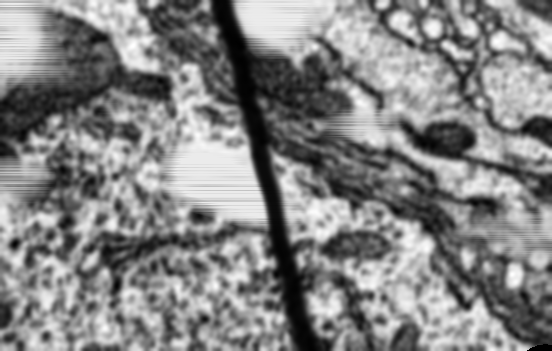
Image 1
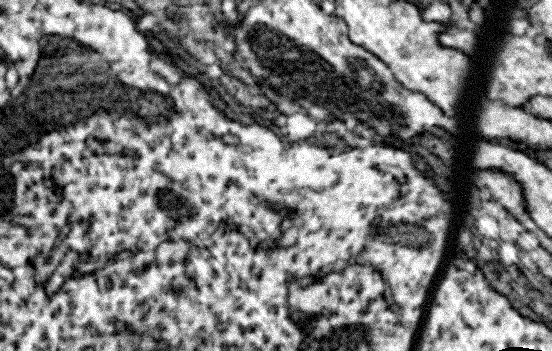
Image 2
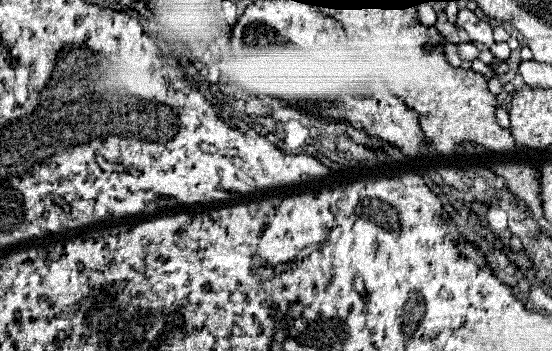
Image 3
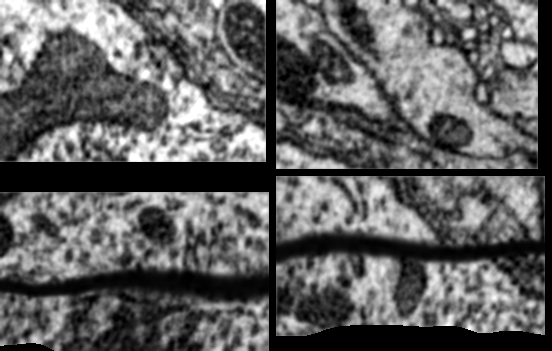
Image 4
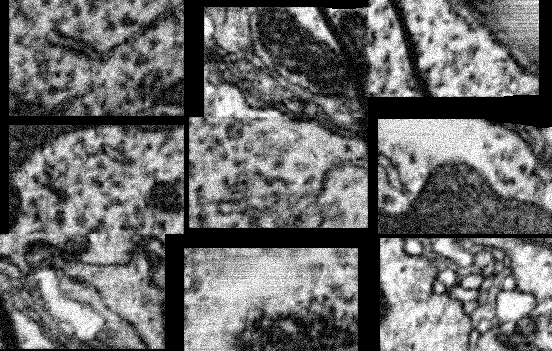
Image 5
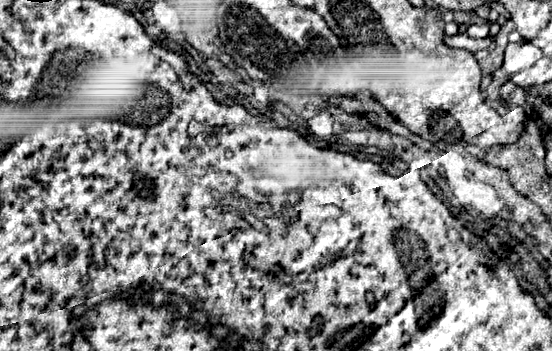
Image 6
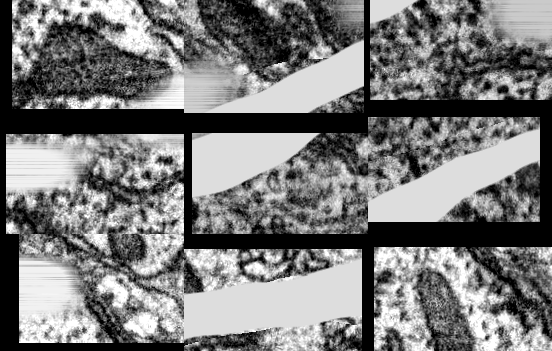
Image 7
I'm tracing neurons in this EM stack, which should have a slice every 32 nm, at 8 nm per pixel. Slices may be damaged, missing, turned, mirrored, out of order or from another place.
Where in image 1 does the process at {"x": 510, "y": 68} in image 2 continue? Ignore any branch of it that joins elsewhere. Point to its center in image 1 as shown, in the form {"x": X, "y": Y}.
{"x": 524, "y": 91}

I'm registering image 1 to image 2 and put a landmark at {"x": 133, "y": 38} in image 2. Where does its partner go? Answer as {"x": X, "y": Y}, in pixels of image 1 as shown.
{"x": 140, "y": 20}

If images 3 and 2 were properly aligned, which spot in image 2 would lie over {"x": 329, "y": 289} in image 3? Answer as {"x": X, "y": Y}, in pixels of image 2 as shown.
{"x": 355, "y": 298}

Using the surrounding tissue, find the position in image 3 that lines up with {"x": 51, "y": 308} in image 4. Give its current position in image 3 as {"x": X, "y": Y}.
{"x": 55, "y": 284}

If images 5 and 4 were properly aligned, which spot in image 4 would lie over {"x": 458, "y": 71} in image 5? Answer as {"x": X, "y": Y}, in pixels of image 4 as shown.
{"x": 467, "y": 292}

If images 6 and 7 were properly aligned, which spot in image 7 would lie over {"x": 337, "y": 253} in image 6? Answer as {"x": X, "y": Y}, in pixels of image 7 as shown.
{"x": 175, "y": 178}

